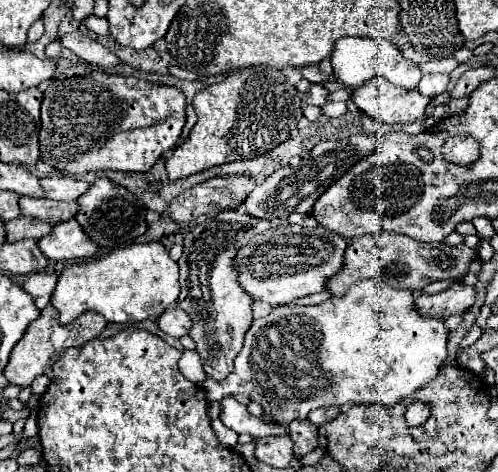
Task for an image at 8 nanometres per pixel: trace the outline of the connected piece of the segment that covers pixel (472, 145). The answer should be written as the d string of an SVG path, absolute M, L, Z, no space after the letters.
M452 136L444 144L442 152L454 164L472 164L472 162L478 160L478 148L480 148L480 144L476 140L472 140L472 138Z

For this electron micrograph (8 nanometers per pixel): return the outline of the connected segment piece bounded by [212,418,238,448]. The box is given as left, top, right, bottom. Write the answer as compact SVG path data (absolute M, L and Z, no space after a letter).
M218 418L212 420L212 428L214 428L214 432L216 432L216 436L218 436L218 440L220 440L222 446L226 446L226 448L234 448L234 446L238 444L238 434L232 432L232 430L228 430L226 424L220 422Z

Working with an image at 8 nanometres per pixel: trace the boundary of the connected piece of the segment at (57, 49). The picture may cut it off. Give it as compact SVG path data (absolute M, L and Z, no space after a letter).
M54 40L52 44L48 44L48 46L46 46L46 56L48 56L48 58L52 58L52 60L62 60L62 58L66 58L66 60L78 60L70 50L62 48L58 40Z

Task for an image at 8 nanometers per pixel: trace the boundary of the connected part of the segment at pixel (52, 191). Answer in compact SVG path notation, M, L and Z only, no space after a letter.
M48 176L40 180L40 186L44 188L44 198L50 200L76 200L80 194L88 190L90 184L76 180L72 176Z

